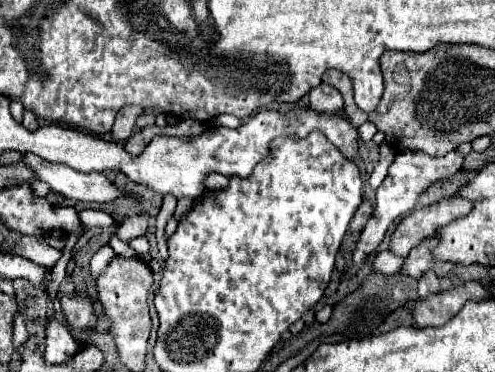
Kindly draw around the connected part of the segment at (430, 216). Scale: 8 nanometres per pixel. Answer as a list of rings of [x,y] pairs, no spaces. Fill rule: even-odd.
[[[462,198],[454,200],[440,200],[438,204],[430,208],[422,208],[418,212],[412,212],[390,234],[390,246],[388,250],[396,256],[406,256],[420,240],[432,238],[438,228],[446,226],[446,222],[452,222],[472,210],[472,204]]]

